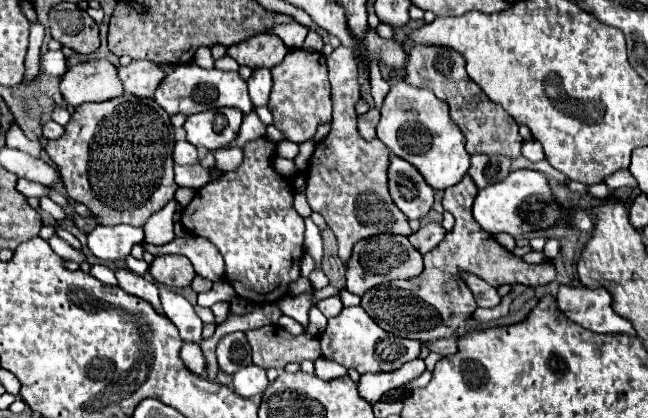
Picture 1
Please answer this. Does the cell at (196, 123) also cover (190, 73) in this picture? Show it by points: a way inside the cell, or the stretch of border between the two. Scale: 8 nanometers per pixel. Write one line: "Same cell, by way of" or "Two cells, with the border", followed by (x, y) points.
Two cells, with the border (186, 117), (191, 116), (191, 114), (206, 112), (208, 109), (219, 109), (224, 107), (238, 108), (244, 115)

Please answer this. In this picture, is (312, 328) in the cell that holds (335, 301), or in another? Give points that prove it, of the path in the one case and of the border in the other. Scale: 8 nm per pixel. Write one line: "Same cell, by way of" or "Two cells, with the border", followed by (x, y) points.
Two cells, with the border (315, 303), (315, 306), (317, 306), (317, 308), (319, 308), (319, 310), (321, 310), (321, 312), (329, 319)

